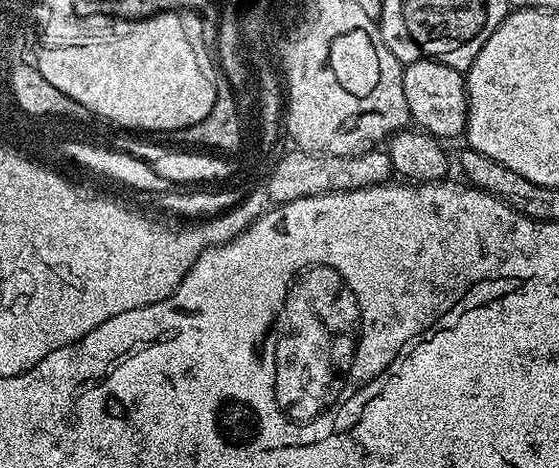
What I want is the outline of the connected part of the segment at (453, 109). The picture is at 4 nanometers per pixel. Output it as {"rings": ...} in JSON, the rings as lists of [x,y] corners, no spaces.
{"rings":[[[426,59],[405,64],[402,90],[406,92],[409,117],[429,136],[459,137],[463,133],[464,123],[467,120],[467,89],[461,69],[451,68],[437,60]]]}

